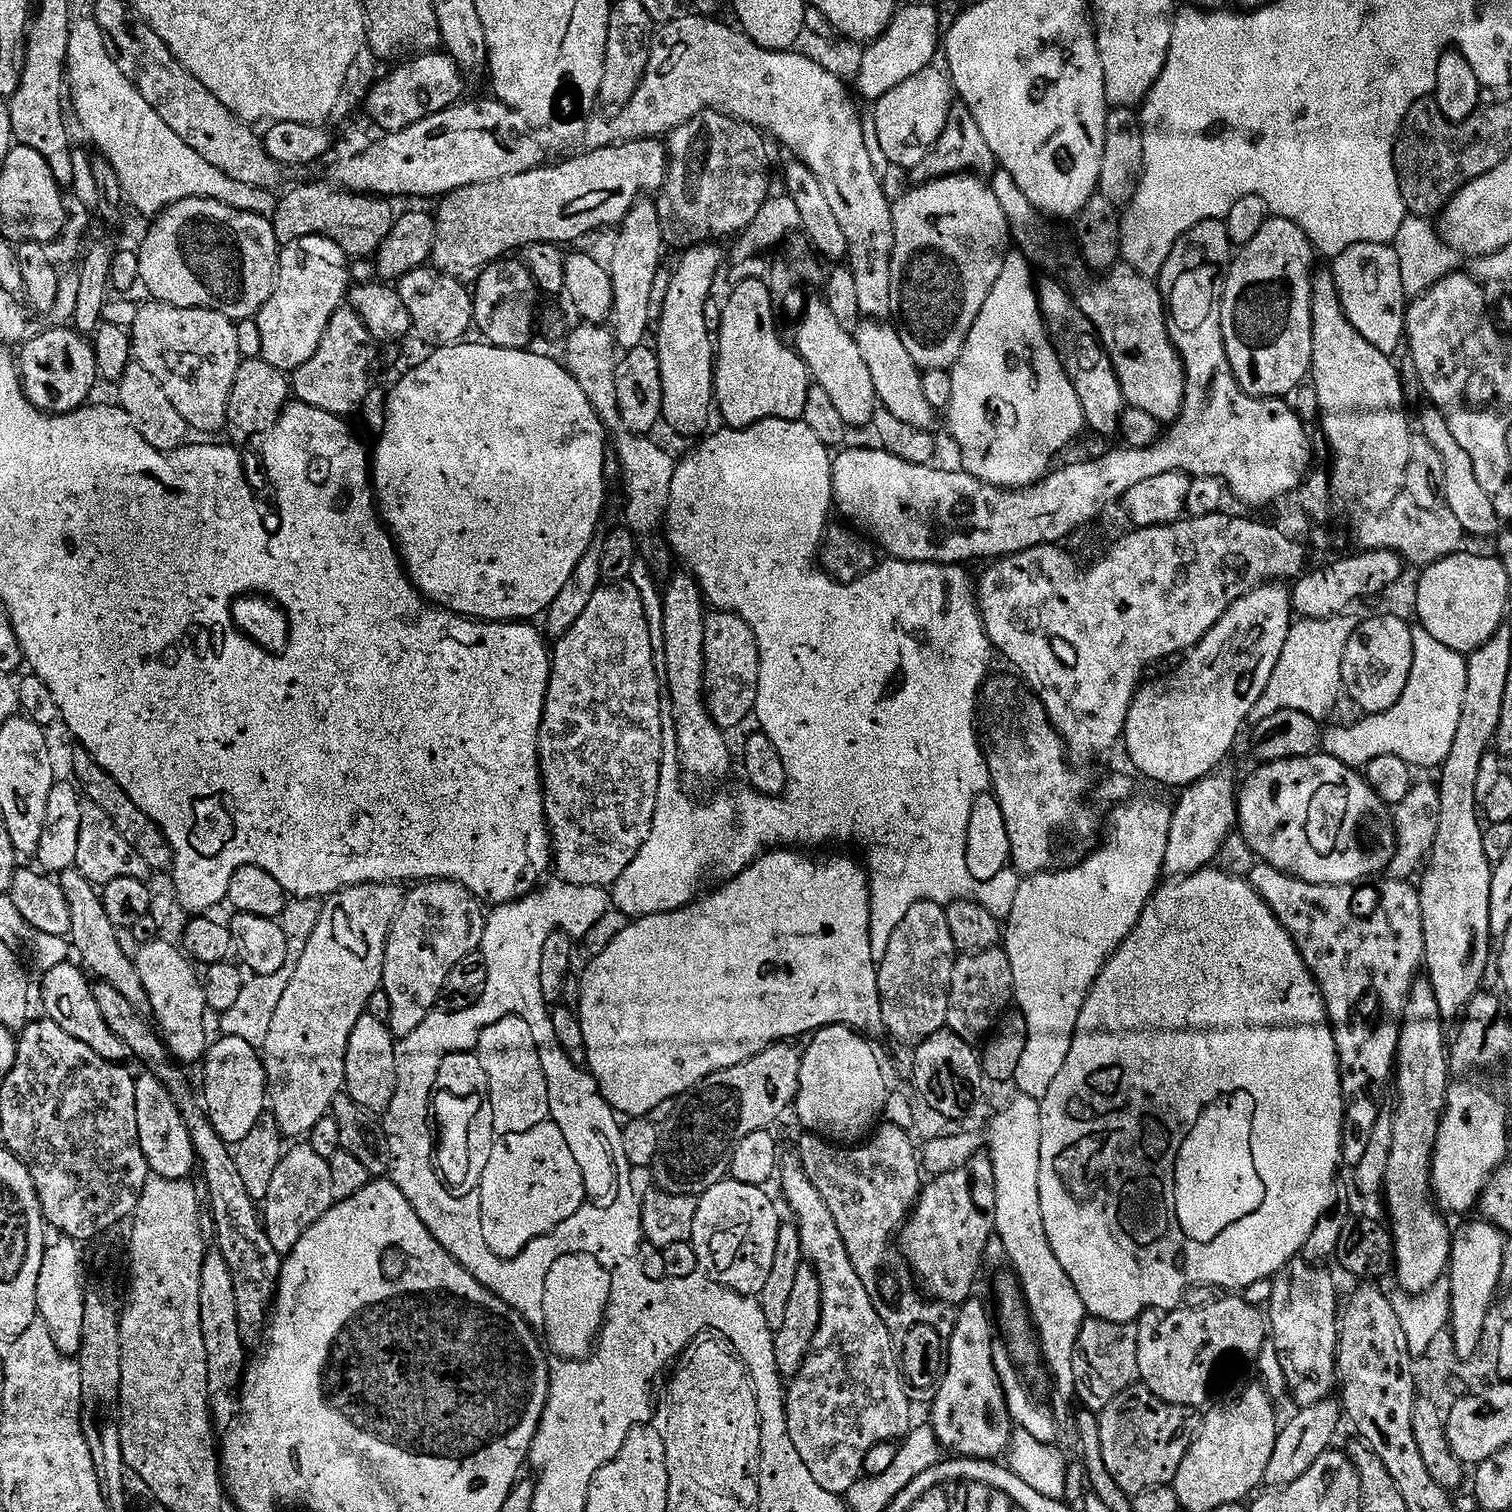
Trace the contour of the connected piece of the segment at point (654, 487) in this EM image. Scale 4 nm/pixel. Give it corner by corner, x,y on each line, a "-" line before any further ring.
581,323
568,336
568,372
576,379
578,386
582,386
582,394
594,406
598,418
604,423
609,433
617,432
614,446
620,460
624,482
626,484
626,510
624,512
625,525
631,530
635,538
637,555
642,559
659,584
666,584
672,579
676,566
675,553
669,546
665,536
668,514
670,485
674,478
677,459
660,445
648,440
645,435
630,432
624,428
618,410
618,396
616,394
616,366
618,363
618,349
607,327

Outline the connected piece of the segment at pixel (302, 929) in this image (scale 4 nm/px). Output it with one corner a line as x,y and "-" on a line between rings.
289,899
288,904
278,917
282,934
286,934
286,962
278,971
271,974
252,974
245,979
242,995
230,1006
230,1010
219,1013
220,1032
225,1036
242,1038
242,1042
250,1042
257,1050
263,1049
266,1034
270,1034
270,1022
274,1022
274,1014
278,1011
278,1002
282,1002
282,994
286,994
286,986
290,986
290,978
302,958
302,950
306,950
306,942
310,942
310,934
314,934
314,926
324,909
319,899

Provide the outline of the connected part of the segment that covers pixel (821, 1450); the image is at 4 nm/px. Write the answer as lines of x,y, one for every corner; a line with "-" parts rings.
816,1228
816,1232
804,1232
800,1239
804,1260
814,1266
820,1264
842,1264
843,1268
828,1268
819,1273
820,1278
820,1325
808,1347
800,1369
791,1377
786,1388
786,1414
788,1433
794,1442
794,1450
806,1463
806,1470
813,1475
814,1482
822,1489
839,1496
847,1495
853,1482
863,1473
863,1462
870,1448
878,1443
903,1439
913,1427
912,1404
908,1401
909,1389
900,1375
900,1367
890,1342
890,1330
882,1322
866,1286
848,1264
846,1246
842,1235
832,1228

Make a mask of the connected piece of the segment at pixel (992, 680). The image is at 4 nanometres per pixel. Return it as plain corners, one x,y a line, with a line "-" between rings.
989,675
978,701
978,716
982,721
982,747
992,779
991,791
1002,806
1006,834
1010,834
1011,867
1024,876
1037,876
1039,872
1070,868
1090,855
1098,844
1096,816
1084,801
1088,784
1082,773
1075,772
1068,765
1070,753
1060,731
1053,726
1048,711
1031,688
1012,676

